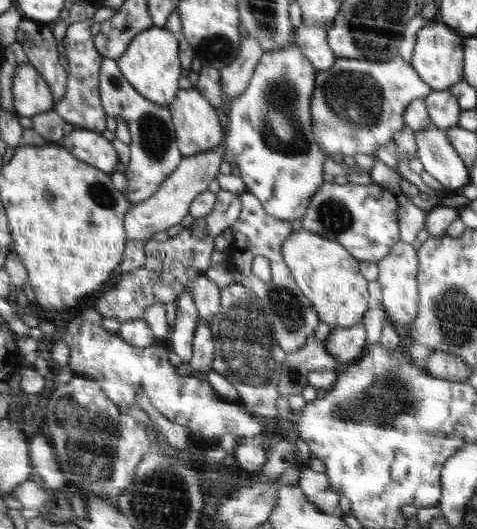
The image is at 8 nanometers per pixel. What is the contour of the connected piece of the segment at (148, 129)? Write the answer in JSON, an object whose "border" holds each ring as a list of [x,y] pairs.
{"border":[[[103,58],[102,68],[99,70],[99,99],[103,103],[108,116],[116,119],[120,116],[126,122],[132,140],[130,142],[130,164],[125,175],[128,189],[125,197],[134,204],[146,201],[154,196],[159,186],[178,168],[183,155],[176,148],[178,136],[174,136],[174,120],[170,120],[168,106],[156,104],[141,95],[124,78],[118,63],[114,59]]]}

